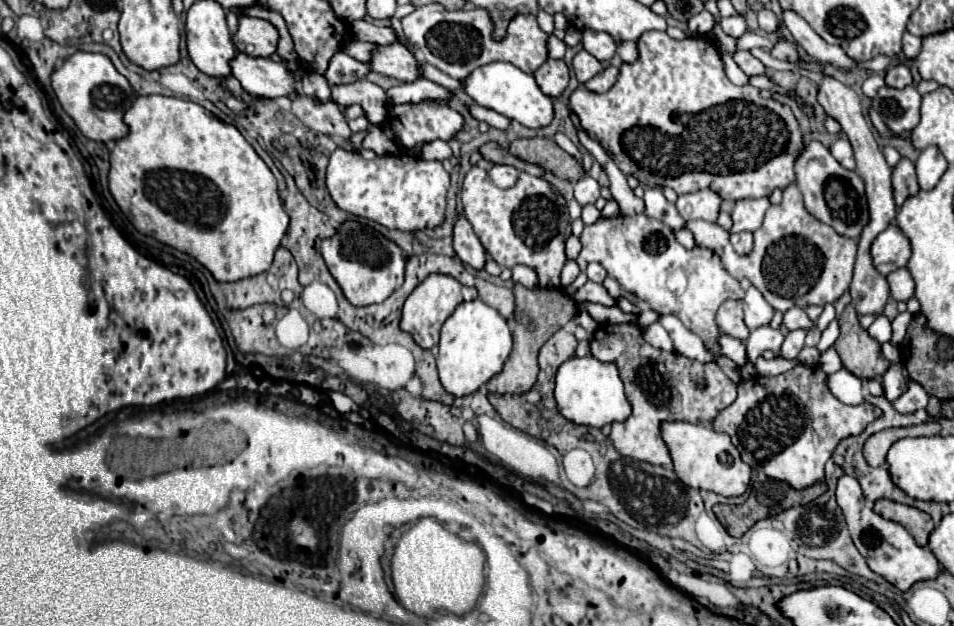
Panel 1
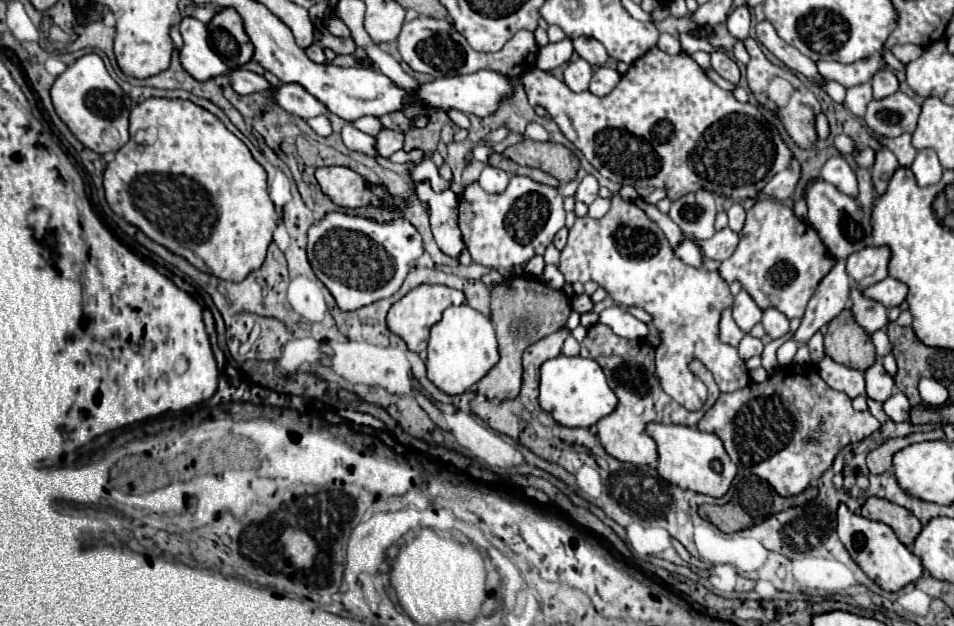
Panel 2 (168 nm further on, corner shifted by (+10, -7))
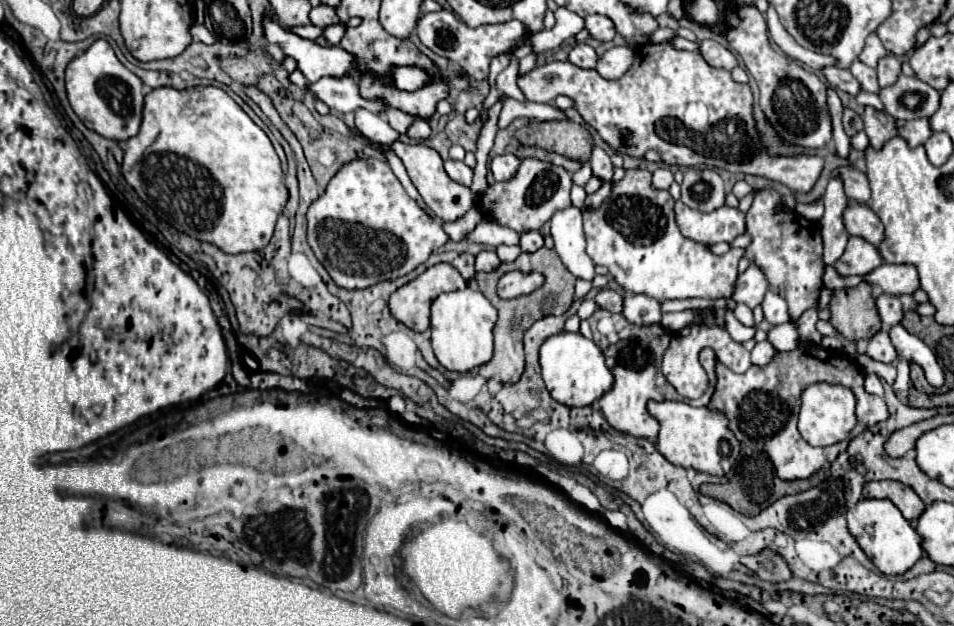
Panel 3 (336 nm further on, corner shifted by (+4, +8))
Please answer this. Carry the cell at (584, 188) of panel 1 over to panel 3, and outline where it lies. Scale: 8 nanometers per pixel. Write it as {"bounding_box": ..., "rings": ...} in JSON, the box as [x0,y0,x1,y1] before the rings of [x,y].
{"bounding_box":[588,148,612,180],"rings":[[[592,148],[592,156],[590,156],[588,162],[592,166],[592,174],[598,180],[610,180],[610,176],[612,176],[612,162],[610,162],[610,156],[602,148]]]}

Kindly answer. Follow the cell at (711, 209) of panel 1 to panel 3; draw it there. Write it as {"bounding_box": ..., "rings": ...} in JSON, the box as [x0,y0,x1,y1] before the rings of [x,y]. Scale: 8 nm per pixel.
{"bounding_box":[682,168,724,212],"rings":[[[690,168],[684,172],[682,202],[698,212],[714,212],[724,206],[724,182],[712,168]]]}

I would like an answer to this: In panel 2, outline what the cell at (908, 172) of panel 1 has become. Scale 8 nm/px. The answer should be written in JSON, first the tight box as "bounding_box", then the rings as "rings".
{"bounding_box":[870,145,900,195],"rings":[[[880,145],[880,149],[876,151],[874,165],[872,165],[872,169],[870,169],[870,173],[872,173],[872,185],[874,185],[874,189],[876,189],[878,195],[884,193],[884,189],[886,189],[886,185],[888,185],[892,173],[894,173],[898,167],[900,167],[900,165],[898,165],[894,153],[892,153],[890,149],[886,149],[884,145]]]}

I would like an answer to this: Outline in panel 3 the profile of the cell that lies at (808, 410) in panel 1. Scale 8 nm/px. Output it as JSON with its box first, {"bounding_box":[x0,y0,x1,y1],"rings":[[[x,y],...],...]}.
{"bounding_box":[708,344,890,480],"rings":[[[800,344],[794,352],[778,352],[768,366],[752,366],[744,374],[734,374],[718,362],[716,374],[718,386],[708,408],[726,414],[726,418],[730,420],[730,430],[736,434],[740,444],[764,450],[782,480],[810,478],[824,464],[828,464],[828,446],[810,446],[800,436],[796,426],[800,412],[800,396],[810,384],[828,382],[852,390],[852,394],[856,396],[856,426],[850,432],[850,438],[854,438],[868,426],[884,422],[890,416],[884,400],[864,390],[864,372],[858,362],[846,360],[846,356],[814,344]]]}

